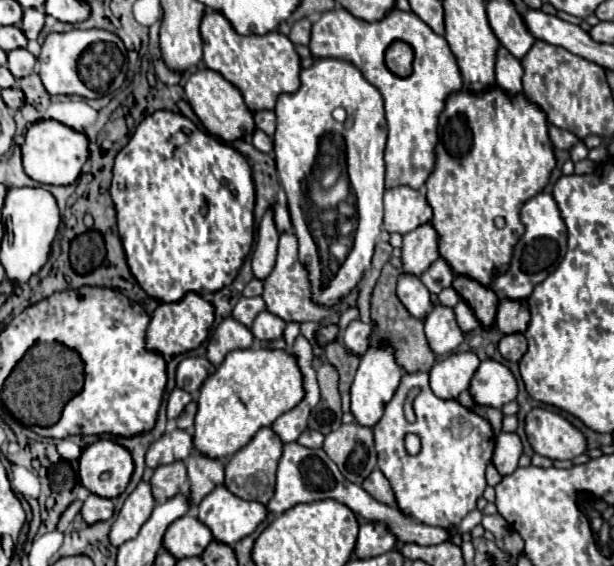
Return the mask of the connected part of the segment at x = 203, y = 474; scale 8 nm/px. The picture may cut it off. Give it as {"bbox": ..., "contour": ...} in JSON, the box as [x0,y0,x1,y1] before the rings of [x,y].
{"bbox":[185,449,225,511],"contour":[[[197,449],[191,453],[191,457],[185,459],[189,481],[191,481],[191,495],[193,495],[193,511],[203,501],[207,493],[211,493],[217,485],[225,479],[225,461],[223,459],[211,459],[199,453]]]}

